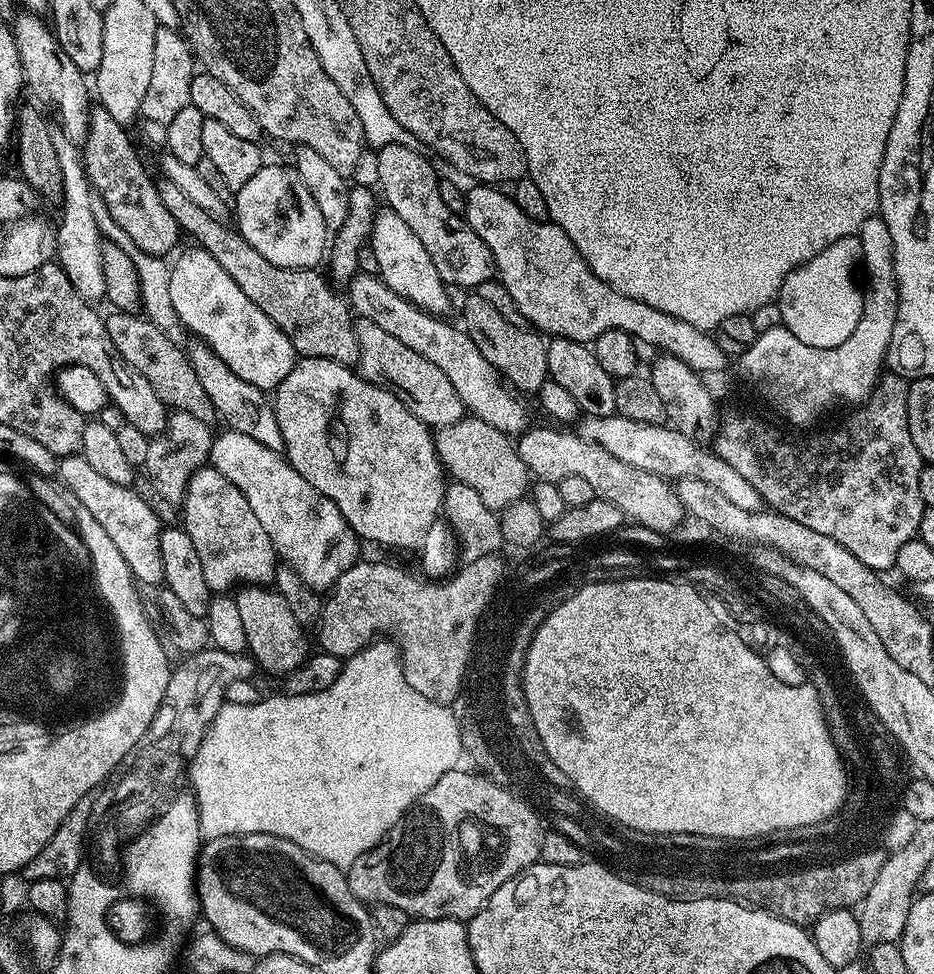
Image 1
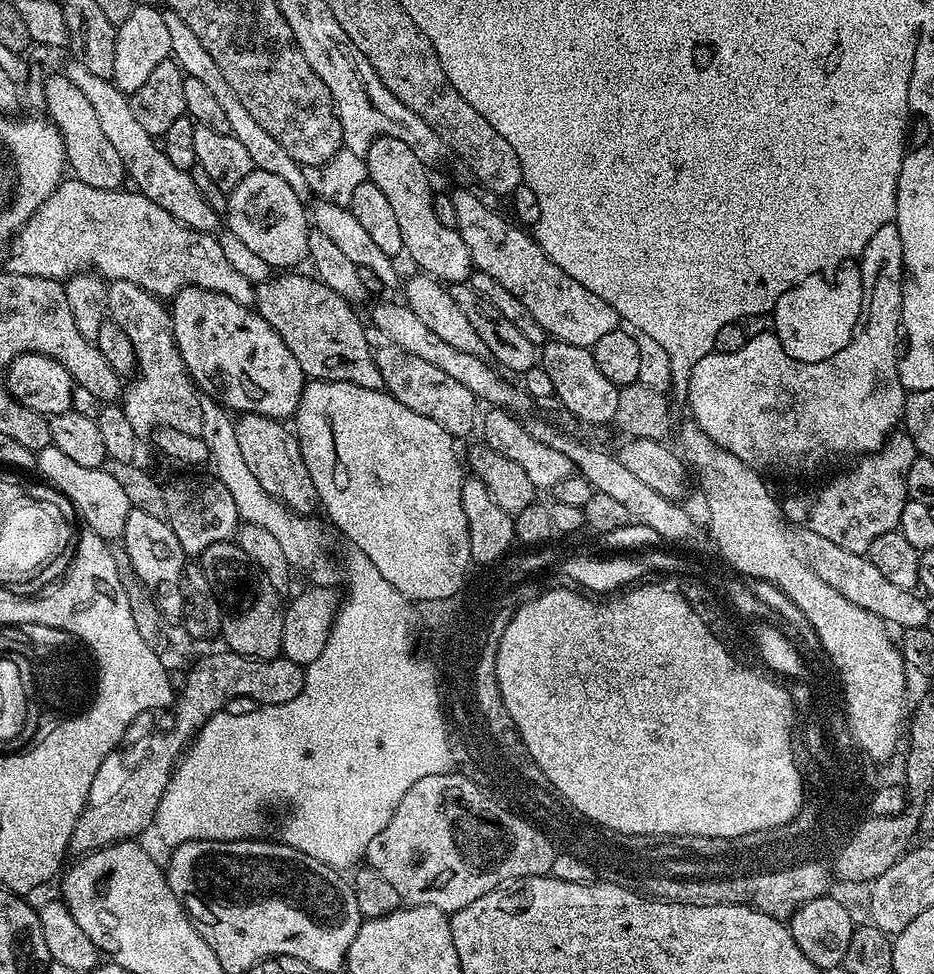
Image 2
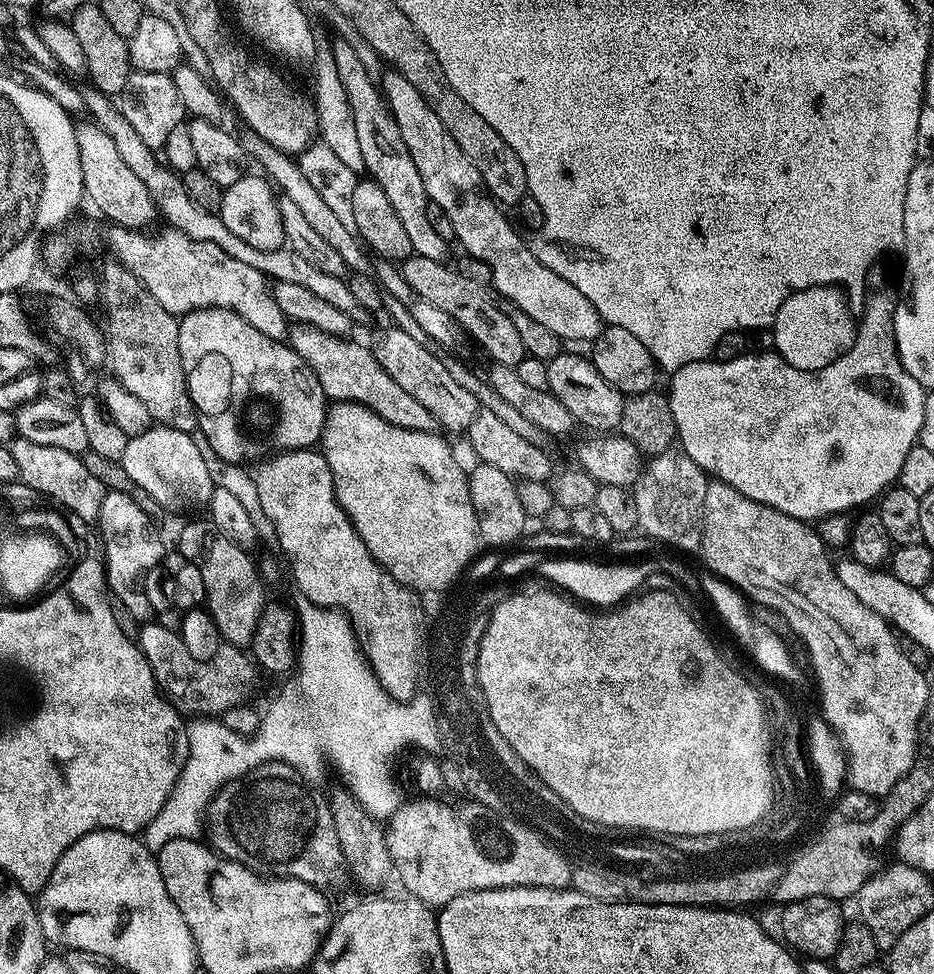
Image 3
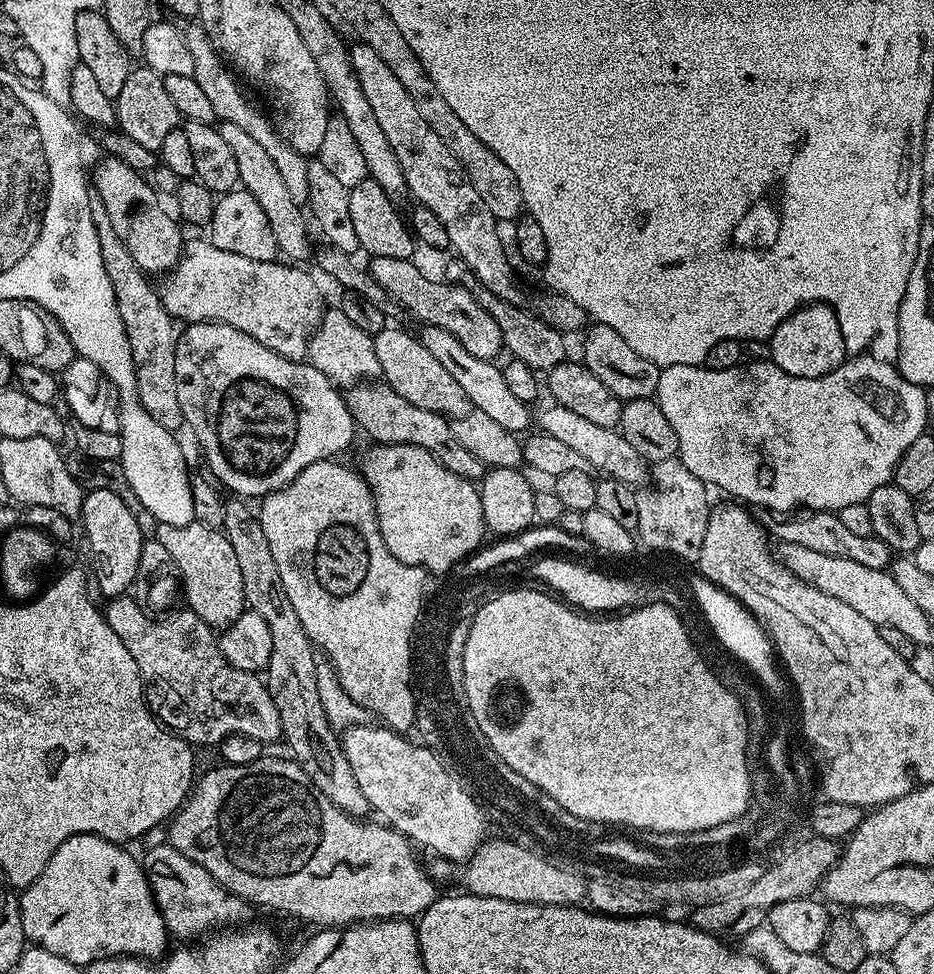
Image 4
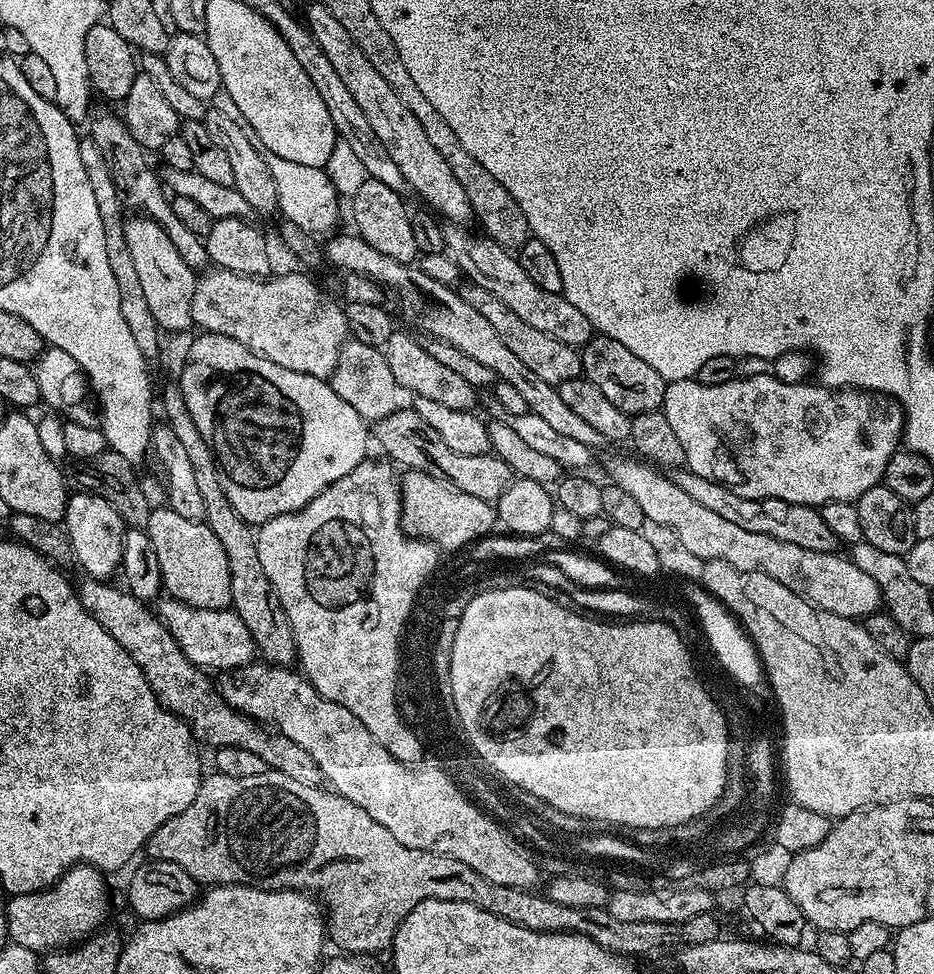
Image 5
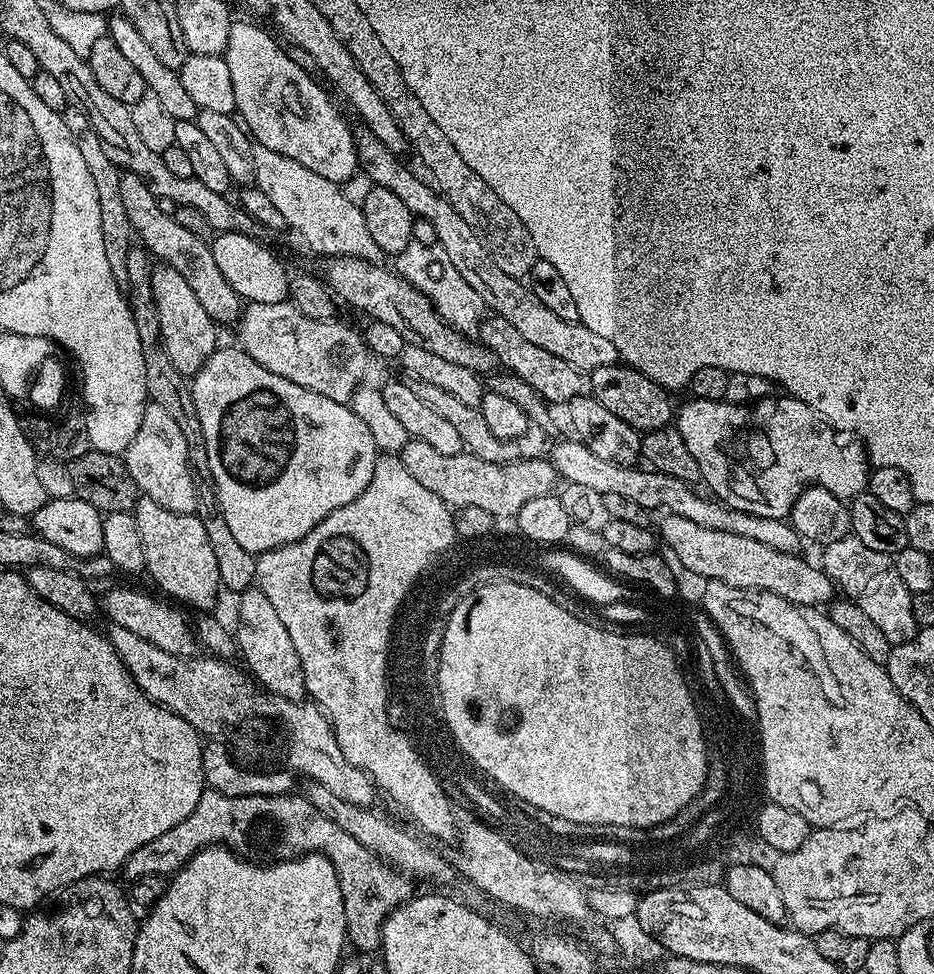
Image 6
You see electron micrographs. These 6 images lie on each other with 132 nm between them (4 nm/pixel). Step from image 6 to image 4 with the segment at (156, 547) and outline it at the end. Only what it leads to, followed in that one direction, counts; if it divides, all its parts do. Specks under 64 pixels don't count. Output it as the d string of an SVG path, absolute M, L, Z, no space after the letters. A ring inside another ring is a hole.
M199 522L186 526L162 524L156 529L155 539L160 540L166 550L170 550L170 558L174 558L174 566L178 566L180 571L183 599L188 599L187 607L199 623L212 630L223 630L243 614L246 601L242 590L242 569L221 529Z

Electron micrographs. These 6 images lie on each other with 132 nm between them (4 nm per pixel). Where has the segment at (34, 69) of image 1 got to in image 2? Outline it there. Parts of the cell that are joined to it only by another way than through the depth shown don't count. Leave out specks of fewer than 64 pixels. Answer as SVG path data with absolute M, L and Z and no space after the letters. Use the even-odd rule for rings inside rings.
M64 74L48 76L44 80L44 108L47 119L58 130L64 143L64 158L71 175L75 179L86 182L86 186L94 186L98 190L117 190L125 183L126 175L121 158L118 158L109 139L97 121L97 115L89 99L74 86Z

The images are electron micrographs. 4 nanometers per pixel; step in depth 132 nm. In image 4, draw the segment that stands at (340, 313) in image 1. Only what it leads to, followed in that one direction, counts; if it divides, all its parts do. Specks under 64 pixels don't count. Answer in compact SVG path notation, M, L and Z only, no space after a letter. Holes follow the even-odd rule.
M361 382L347 393L348 409L352 415L353 425L360 428L376 444L413 444L422 446L422 450L430 450L446 470L454 470L462 478L476 482L483 477L486 466L466 446L458 442L452 433L449 417L439 416L430 410L422 410L422 406L414 406L414 402L406 402L402 394L389 388L383 382Z

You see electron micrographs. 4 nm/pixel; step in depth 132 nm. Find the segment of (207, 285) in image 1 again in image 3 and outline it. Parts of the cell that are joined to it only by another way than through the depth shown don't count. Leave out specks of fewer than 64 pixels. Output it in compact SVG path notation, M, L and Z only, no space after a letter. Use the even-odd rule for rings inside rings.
M199 308L185 312L179 322L178 354L182 354L182 370L196 408L198 430L206 434L218 455L244 466L247 460L259 461L277 452L312 448L319 441L324 429L326 397L318 378L314 378L314 370L298 358L289 344L266 338L262 330L254 330L246 318L234 314L230 308Z

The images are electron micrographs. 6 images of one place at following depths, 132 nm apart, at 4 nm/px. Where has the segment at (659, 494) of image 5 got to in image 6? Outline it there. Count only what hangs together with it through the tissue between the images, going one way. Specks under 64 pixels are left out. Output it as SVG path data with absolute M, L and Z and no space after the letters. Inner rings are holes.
M664 514L658 527L658 536L670 550L674 550L682 564L694 574L707 580L726 582L735 588L754 588L757 592L773 592L786 598L791 604L824 606L833 599L834 583L823 567L803 560L797 553L780 553L765 542L743 537L726 530L711 529L682 518Z

